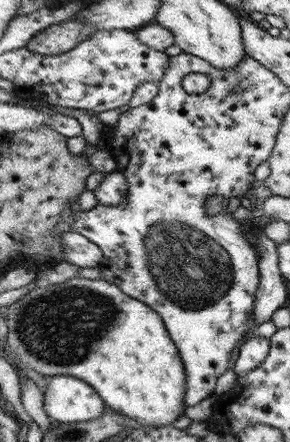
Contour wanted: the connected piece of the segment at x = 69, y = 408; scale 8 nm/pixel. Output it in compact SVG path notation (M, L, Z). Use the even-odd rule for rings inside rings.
M51 376L42 396L42 409L54 423L91 421L106 407L89 384L73 376Z

